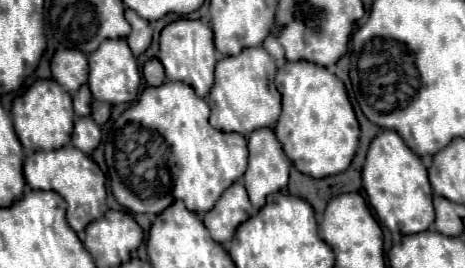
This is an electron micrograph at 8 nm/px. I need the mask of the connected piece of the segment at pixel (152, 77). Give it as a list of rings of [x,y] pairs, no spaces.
[[[149,59],[143,67],[143,77],[147,81],[147,85],[151,87],[159,87],[165,83],[165,71],[163,71],[163,65],[157,61],[157,59]]]

